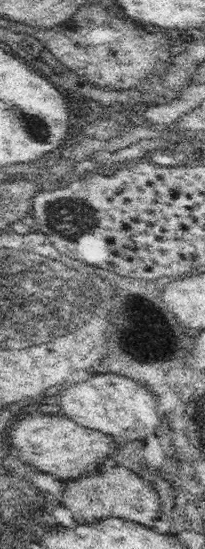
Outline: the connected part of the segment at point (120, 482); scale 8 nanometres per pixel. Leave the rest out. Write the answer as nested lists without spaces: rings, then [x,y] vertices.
[[[108,463],[108,470],[105,474],[88,474],[79,476],[76,480],[68,480],[64,489],[64,506],[72,512],[76,522],[100,522],[102,518],[118,517],[129,521],[143,524],[152,528],[158,518],[164,518],[160,512],[160,499],[156,489],[148,481],[142,479],[136,472],[119,464]]]

